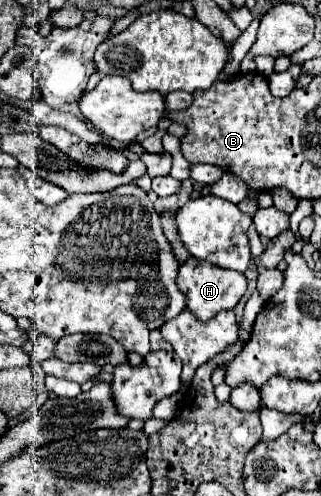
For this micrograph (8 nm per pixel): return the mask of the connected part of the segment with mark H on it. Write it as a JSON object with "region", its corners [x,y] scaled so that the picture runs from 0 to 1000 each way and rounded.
{"region":[[[583,520],[576,532],[558,540],[551,556],[551,577],[576,593],[583,605],[583,625],[626,649],[657,645],[695,625],[726,625],[738,609],[757,601],[769,585],[769,565],[751,548],[732,544],[701,544],[701,540],[670,540],[664,532],[632,532],[632,524],[595,524]]]}

